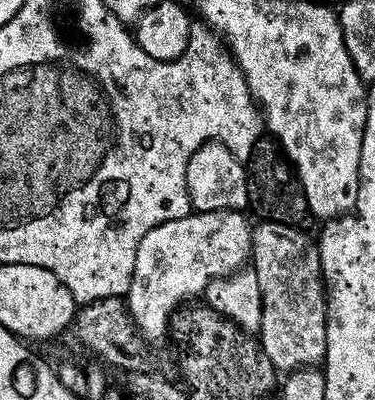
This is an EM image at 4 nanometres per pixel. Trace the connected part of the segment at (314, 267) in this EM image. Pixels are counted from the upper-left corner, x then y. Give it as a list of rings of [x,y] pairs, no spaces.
[[[265,219],[252,229],[252,268],[260,279],[262,300],[257,336],[264,355],[286,375],[317,366],[326,355],[326,285],[322,282],[318,246],[306,231]]]

